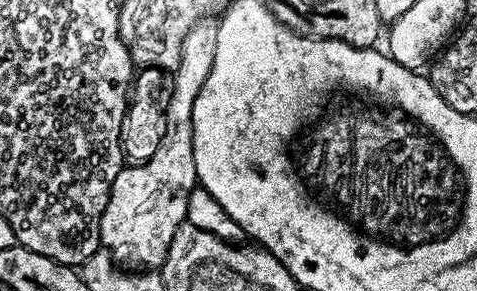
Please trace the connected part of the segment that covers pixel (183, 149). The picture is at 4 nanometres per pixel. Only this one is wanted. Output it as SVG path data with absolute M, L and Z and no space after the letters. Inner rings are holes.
M204 20L191 29L189 36L185 36L183 54L179 57L179 64L173 71L175 83L171 86L171 99L166 99L165 102L167 131L161 140L161 148L157 148L157 152L153 152L149 160L124 165L119 175L113 180L109 204L105 204L105 212L101 216L99 241L110 251L114 261L124 267L162 267L165 256L169 252L169 244L177 228L183 225L187 217L187 196L197 186L195 161L193 160L193 104L213 68L218 35L218 25L214 21Z

